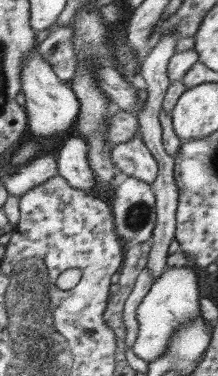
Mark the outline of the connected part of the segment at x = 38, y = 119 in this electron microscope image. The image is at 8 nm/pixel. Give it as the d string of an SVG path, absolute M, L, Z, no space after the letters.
M35 42L34 47L22 62L22 73L21 91L25 94L24 109L28 116L28 129L37 138L57 138L65 134L75 122L80 104L72 88L57 78L49 61L38 52L38 42Z

